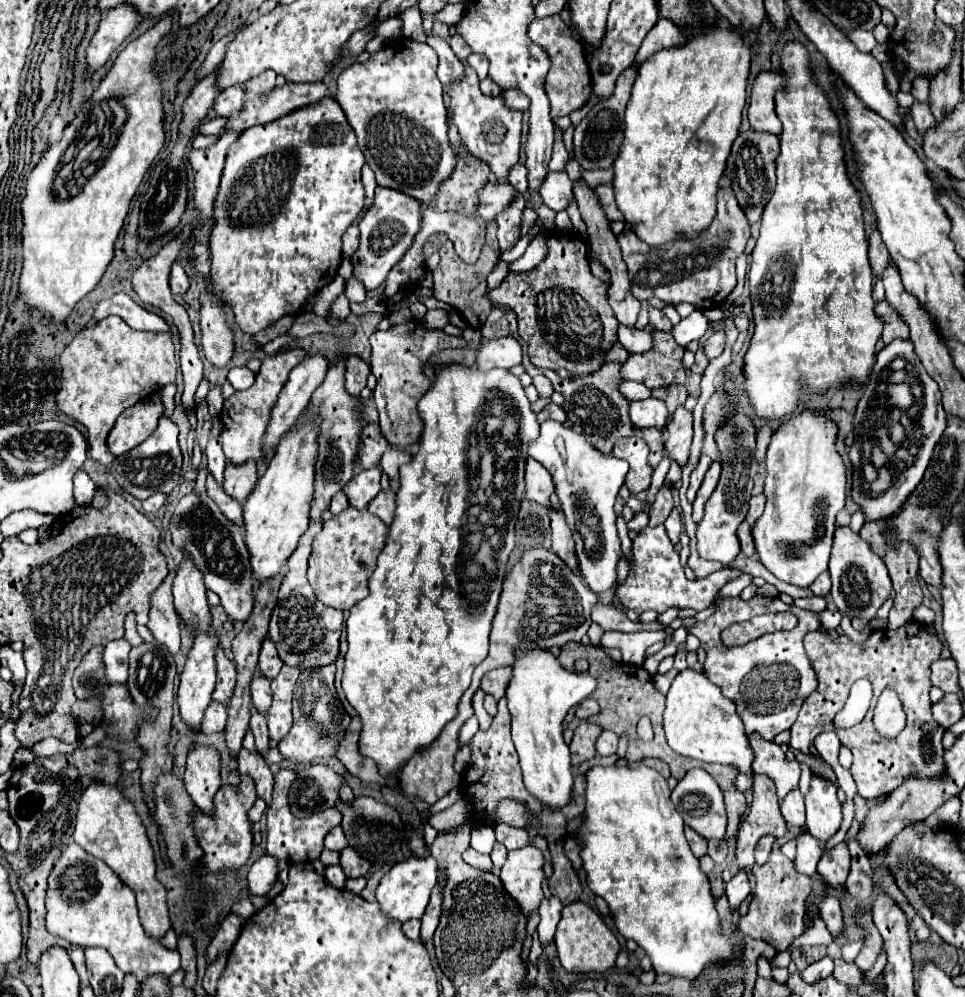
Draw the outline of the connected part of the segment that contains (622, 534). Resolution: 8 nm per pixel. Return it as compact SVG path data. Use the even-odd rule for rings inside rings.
M620 515L616 519L617 533L619 533L619 539L621 539L621 549L623 549L623 555L627 557L629 563L633 563L633 553L631 553L631 539L629 539L629 529L623 529L623 516Z

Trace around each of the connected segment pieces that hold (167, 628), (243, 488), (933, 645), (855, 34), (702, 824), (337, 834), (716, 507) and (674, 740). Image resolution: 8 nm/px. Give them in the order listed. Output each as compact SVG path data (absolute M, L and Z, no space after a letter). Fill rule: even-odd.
M169 573L169 577L159 587L159 591L155 591L153 605L151 605L151 619L147 627L153 633L157 643L167 647L169 653L177 655L181 649L181 637L179 637L179 625L175 617L175 607L173 607L171 581L173 581L173 573Z
M229 463L227 471L225 471L223 489L237 503L243 503L249 497L249 493L253 491L257 479L259 477L257 477L255 463L245 463L243 467L231 467L231 463Z
M907 621L897 631L873 631L865 645L853 645L847 641L847 637L841 635L841 641L837 641L837 631L829 631L829 635L821 633L809 633L805 639L807 657L811 661L811 667L817 673L819 687L803 701L803 707L799 711L799 717L795 725L791 727L791 741L789 747L809 753L809 745L813 745L813 739L823 731L835 731L837 737L845 747L853 753L853 765L851 775L857 783L857 793L865 799L875 799L881 795L891 793L895 787L899 787L905 779L909 779L915 773L923 775L939 775L943 771L943 727L939 727L931 717L931 701L929 701L929 665L939 659L941 653L941 639L937 635L931 635L925 631L925 625L917 621ZM855 677L867 677L873 685L873 699L867 715L863 721L849 729L835 727L833 719L835 713L845 707L849 689L855 683ZM883 689L893 689L901 703L903 711L907 715L907 725L895 739L883 739L873 729L873 705L879 699Z
M851 31L847 33L847 37L857 45L859 51L871 51L877 45L877 39L871 31Z
M691 769L673 789L671 801L673 801L675 809L679 811L679 815L683 817L685 825L695 829L699 835L703 835L705 839L723 839L725 837L727 811L725 811L723 795L721 795L717 783L713 781L713 777L709 777L703 769Z
M335 827L329 831L329 835L325 837L325 847L333 849L333 851L343 851L347 847L347 839L341 827Z
M739 413L727 421L723 429L717 431L715 441L719 445L721 455L721 481L705 505L705 515L697 525L697 551L701 559L719 561L725 567L735 561L741 551L741 543L737 537L737 527L747 515L747 503L753 489L753 479L757 473L757 463L753 461L755 451L755 429L745 413Z
M685 669L675 677L667 693L663 725L667 743L675 753L705 763L731 765L741 775L753 775L753 749L749 745L743 721L735 711L735 703L723 697L719 687L715 687L705 675L695 675L695 671Z

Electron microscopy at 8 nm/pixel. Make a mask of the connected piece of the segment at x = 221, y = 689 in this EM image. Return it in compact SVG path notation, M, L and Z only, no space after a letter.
M219 647L219 651L217 651L217 685L215 685L215 691L213 691L213 701L227 705L233 697L235 685L237 685L235 665L233 665L233 661L229 661L223 655L223 649Z

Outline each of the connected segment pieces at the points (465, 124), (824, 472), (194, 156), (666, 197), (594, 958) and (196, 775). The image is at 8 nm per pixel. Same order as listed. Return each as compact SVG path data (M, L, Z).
M465 69L465 79L459 83L449 85L449 111L453 113L453 123L459 129L461 141L467 145L467 149L477 155L479 159L487 161L491 171L497 179L505 179L515 163L519 163L519 149L521 149L521 121L523 113L513 111L505 105L501 97L487 97L479 89L479 77L475 69Z
M811 409L803 411L801 417L791 419L773 433L767 447L767 477L765 477L765 495L767 505L761 519L753 525L753 539L761 563L781 581L809 587L823 571L827 571L827 561L831 555L835 515L845 505L845 465L835 451L835 425L825 417L817 417Z
M229 129L221 135L221 139L209 149L193 149L189 153L189 163L195 175L195 207L201 217L211 217L211 207L219 189L221 171L225 165L227 149L235 139L239 139L241 131Z
M711 27L705 33L697 33L687 37L687 43L679 45L679 47L669 47L669 49L661 49L657 53L653 53L641 67L639 67L639 75L635 79L635 87L633 87L633 95L629 99L627 111L625 111L625 139L623 139L623 147L619 153L619 159L615 161L615 179L613 179L613 187L615 187L615 199L619 205L619 211L623 211L625 219L633 223L635 233L649 243L651 247L663 245L673 241L677 235L685 235L685 237L695 237L699 235L699 231L703 231L711 219L715 217L715 203L717 203L717 189L719 189L719 179L725 171L725 161L729 157L729 149L733 145L733 141L739 135L741 129L741 113L747 101L747 77L749 77L749 67L751 67L751 47L745 45L743 41L743 31L741 29L719 29L719 27Z
M575 901L563 907L561 921L555 935L557 955L565 971L569 973L605 973L615 965L619 953L619 941L613 931L601 921L601 917L583 901Z
M197 745L187 755L185 789L203 813L213 811L213 795L221 789L221 753L211 745Z

